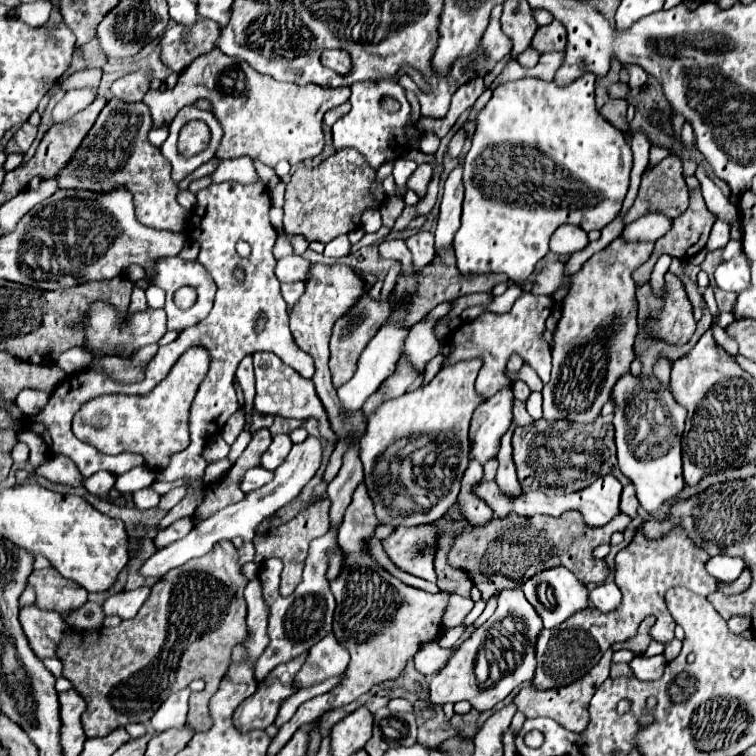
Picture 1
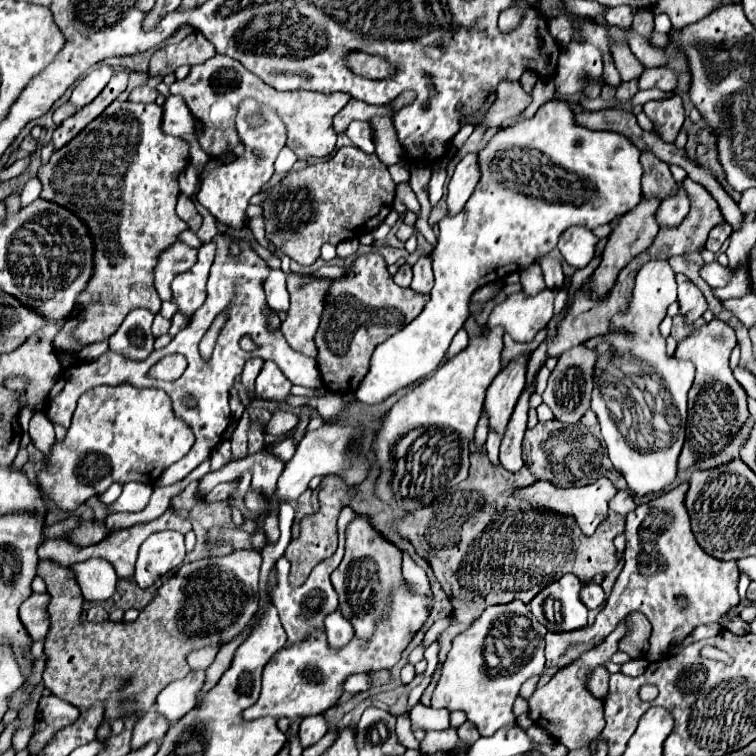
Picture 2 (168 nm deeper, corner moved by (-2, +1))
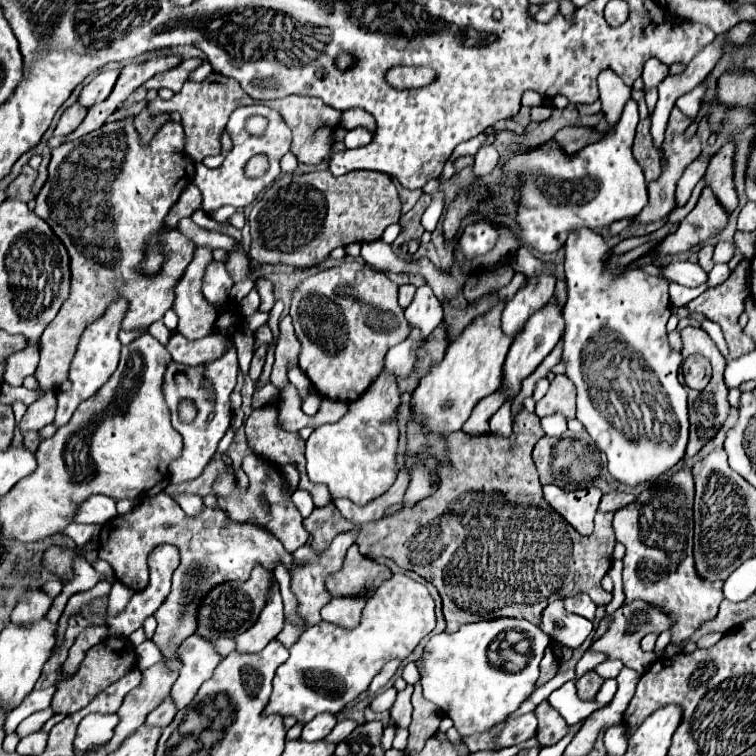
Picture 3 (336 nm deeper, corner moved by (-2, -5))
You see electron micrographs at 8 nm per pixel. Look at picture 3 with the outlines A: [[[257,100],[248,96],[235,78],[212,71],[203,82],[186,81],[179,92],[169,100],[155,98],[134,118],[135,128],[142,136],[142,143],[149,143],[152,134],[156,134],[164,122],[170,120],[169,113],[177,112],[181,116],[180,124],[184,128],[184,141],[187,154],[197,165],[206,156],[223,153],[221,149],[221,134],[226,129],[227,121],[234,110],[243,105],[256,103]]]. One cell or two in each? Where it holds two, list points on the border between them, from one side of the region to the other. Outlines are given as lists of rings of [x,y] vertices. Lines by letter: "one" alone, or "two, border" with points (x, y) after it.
A: two, border (148, 105), (148, 109), (153, 113), (168, 113)

